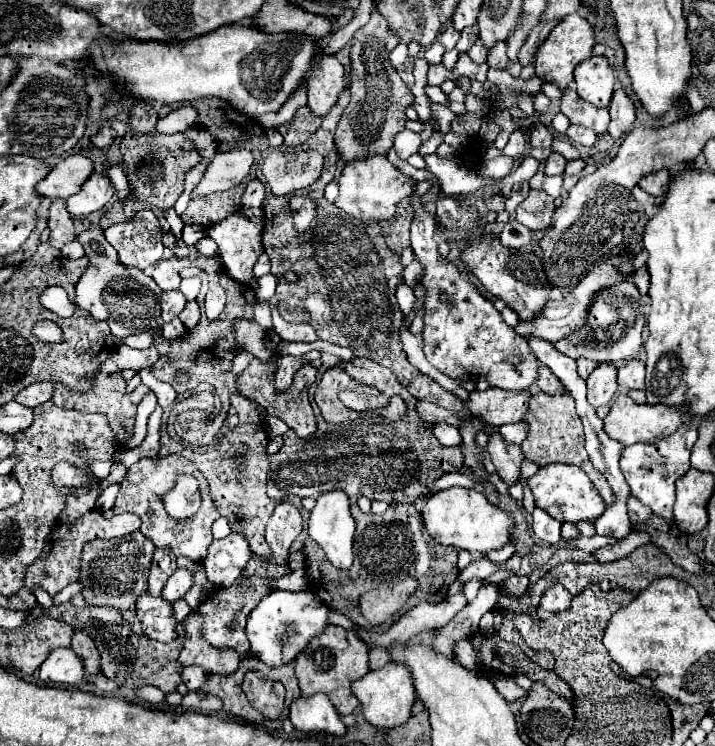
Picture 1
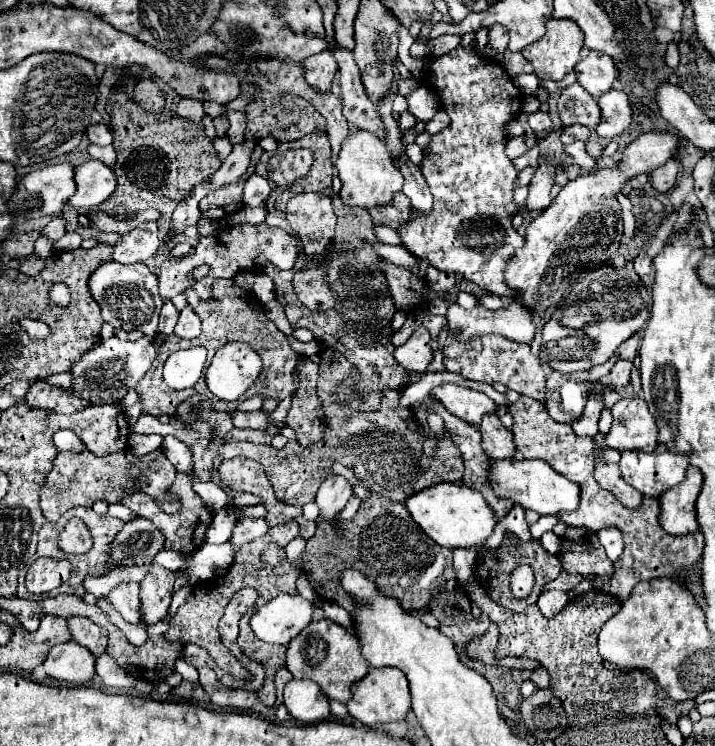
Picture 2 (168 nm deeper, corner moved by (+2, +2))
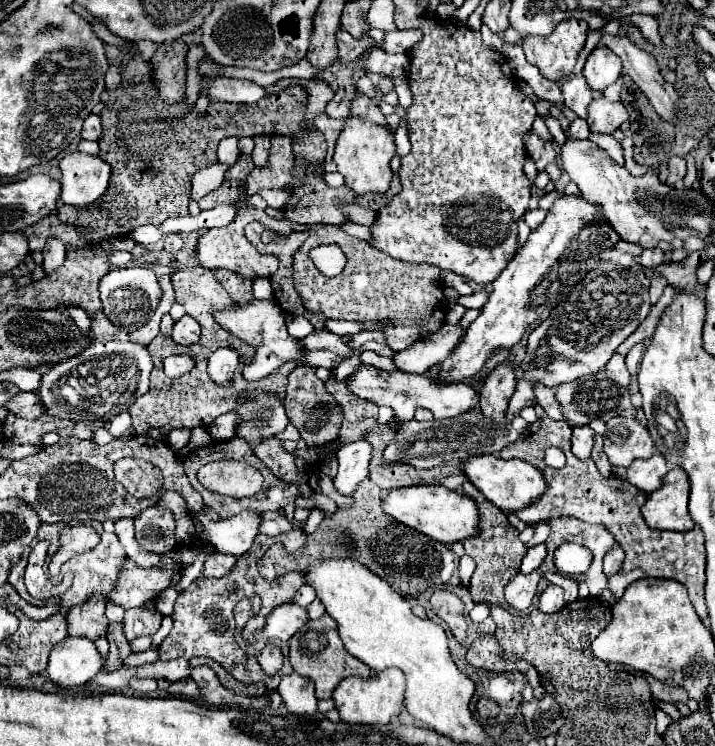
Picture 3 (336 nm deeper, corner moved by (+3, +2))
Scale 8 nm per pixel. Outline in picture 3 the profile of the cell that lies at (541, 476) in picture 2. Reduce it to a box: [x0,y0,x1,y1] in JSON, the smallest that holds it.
[462,455,548,511]

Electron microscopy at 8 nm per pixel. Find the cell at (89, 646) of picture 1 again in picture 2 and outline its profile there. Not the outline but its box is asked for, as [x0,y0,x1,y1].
[67,617,107,657]

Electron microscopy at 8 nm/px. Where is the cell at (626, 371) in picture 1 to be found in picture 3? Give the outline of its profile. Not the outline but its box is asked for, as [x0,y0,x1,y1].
[606,355,630,385]

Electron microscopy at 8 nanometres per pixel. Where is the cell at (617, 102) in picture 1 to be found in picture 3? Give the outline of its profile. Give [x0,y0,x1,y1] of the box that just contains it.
[588,97,628,133]

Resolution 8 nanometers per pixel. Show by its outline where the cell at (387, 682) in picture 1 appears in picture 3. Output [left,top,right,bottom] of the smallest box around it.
[332,669,404,725]

